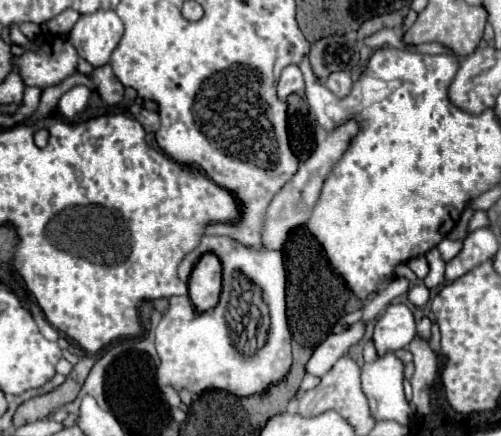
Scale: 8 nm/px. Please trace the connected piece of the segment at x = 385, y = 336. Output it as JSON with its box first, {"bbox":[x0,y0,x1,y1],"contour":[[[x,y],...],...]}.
{"bbox":[374,304,416,354],"contour":[[[390,304],[374,326],[374,344],[380,354],[406,348],[416,336],[416,320],[406,304]]]}

